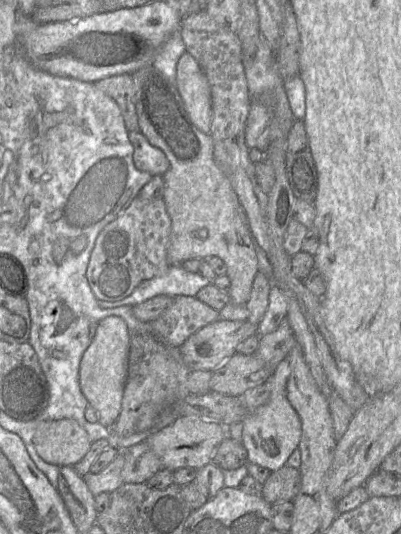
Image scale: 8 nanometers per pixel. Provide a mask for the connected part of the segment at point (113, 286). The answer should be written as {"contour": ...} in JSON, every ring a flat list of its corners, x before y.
{"contour":[[139,195,134,198,116,219,101,230,91,252,86,277,97,300,122,300,131,295,142,281,163,275,170,267,167,253,171,229,171,218,162,198,143,199]]}

